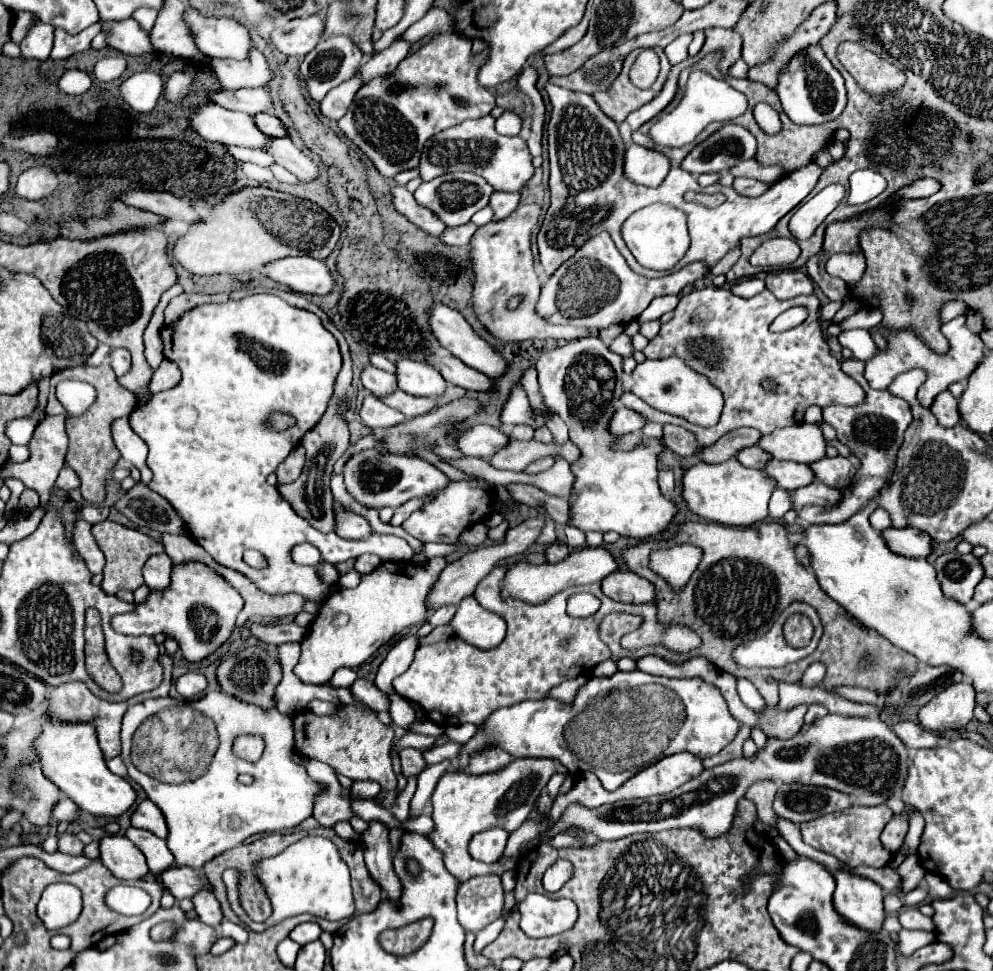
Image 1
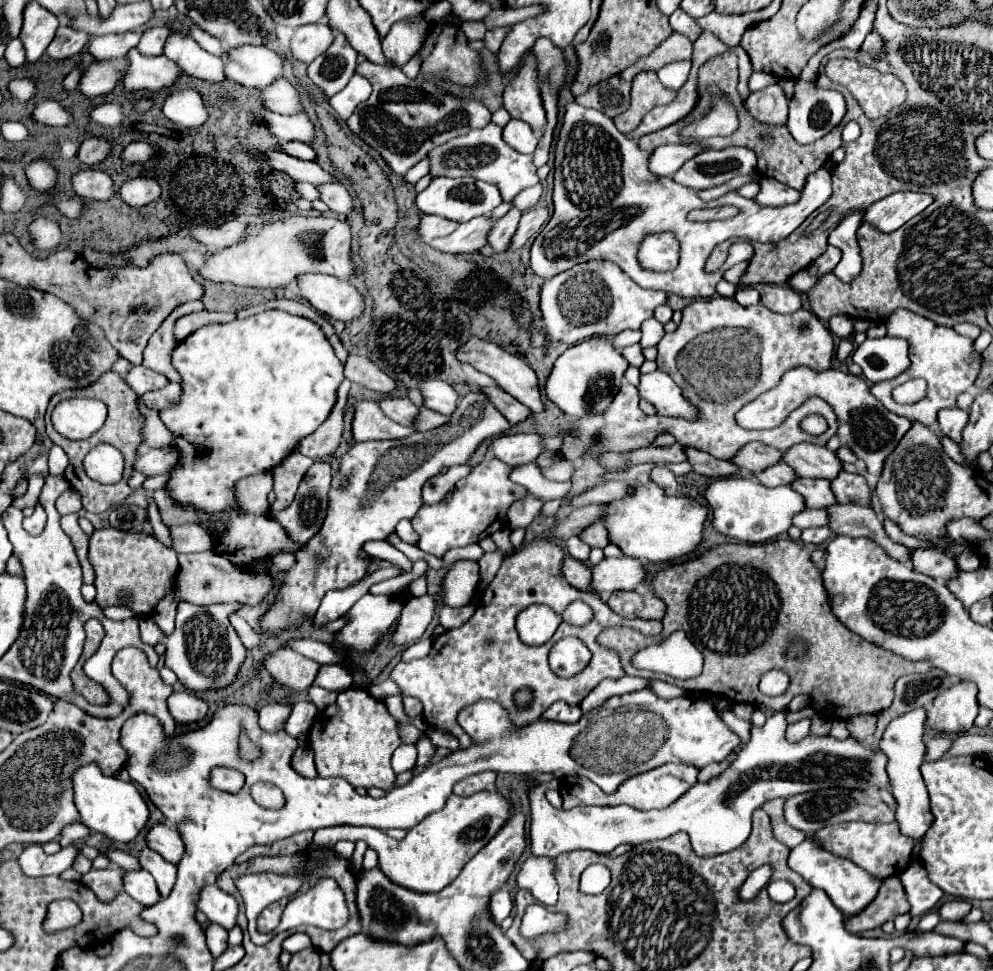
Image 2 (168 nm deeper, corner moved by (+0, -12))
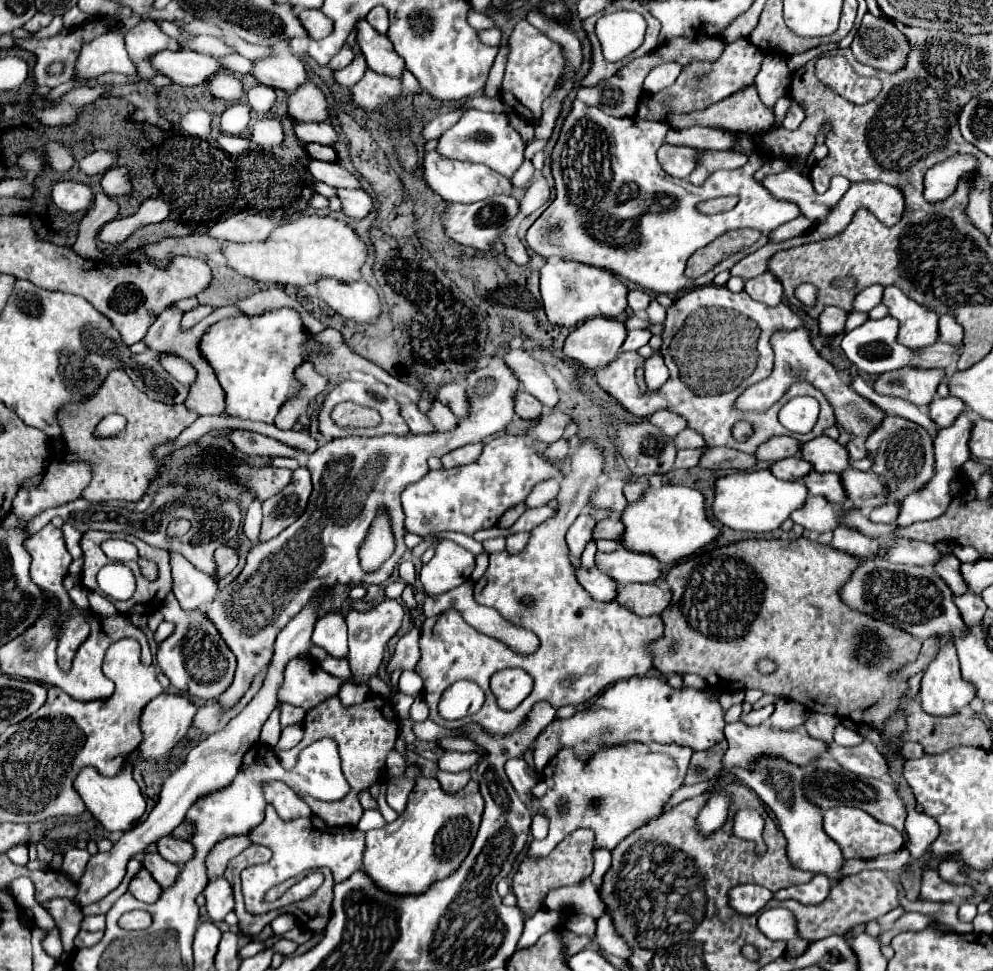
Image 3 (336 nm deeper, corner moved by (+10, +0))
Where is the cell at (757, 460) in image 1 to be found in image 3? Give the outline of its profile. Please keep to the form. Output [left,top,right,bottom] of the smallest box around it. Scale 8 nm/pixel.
[772,457,812,481]

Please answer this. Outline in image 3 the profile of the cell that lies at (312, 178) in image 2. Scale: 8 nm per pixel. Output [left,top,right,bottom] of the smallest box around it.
[308,159,362,189]

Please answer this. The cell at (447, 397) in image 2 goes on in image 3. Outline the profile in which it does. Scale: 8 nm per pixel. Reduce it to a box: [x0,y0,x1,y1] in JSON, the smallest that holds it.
[438,383,470,417]

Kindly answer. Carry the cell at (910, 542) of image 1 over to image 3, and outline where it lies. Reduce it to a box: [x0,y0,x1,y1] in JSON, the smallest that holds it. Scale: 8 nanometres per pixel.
[936,555,968,595]

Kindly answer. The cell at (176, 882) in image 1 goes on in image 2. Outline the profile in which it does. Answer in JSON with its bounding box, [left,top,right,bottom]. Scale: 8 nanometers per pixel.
[196,885,238,929]

